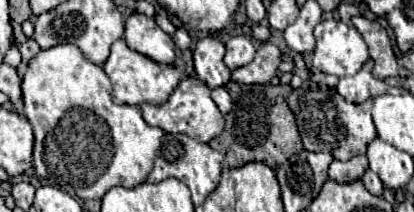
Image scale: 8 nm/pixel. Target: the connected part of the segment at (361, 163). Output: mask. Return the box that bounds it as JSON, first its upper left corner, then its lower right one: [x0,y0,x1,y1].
[328,156,368,182]

